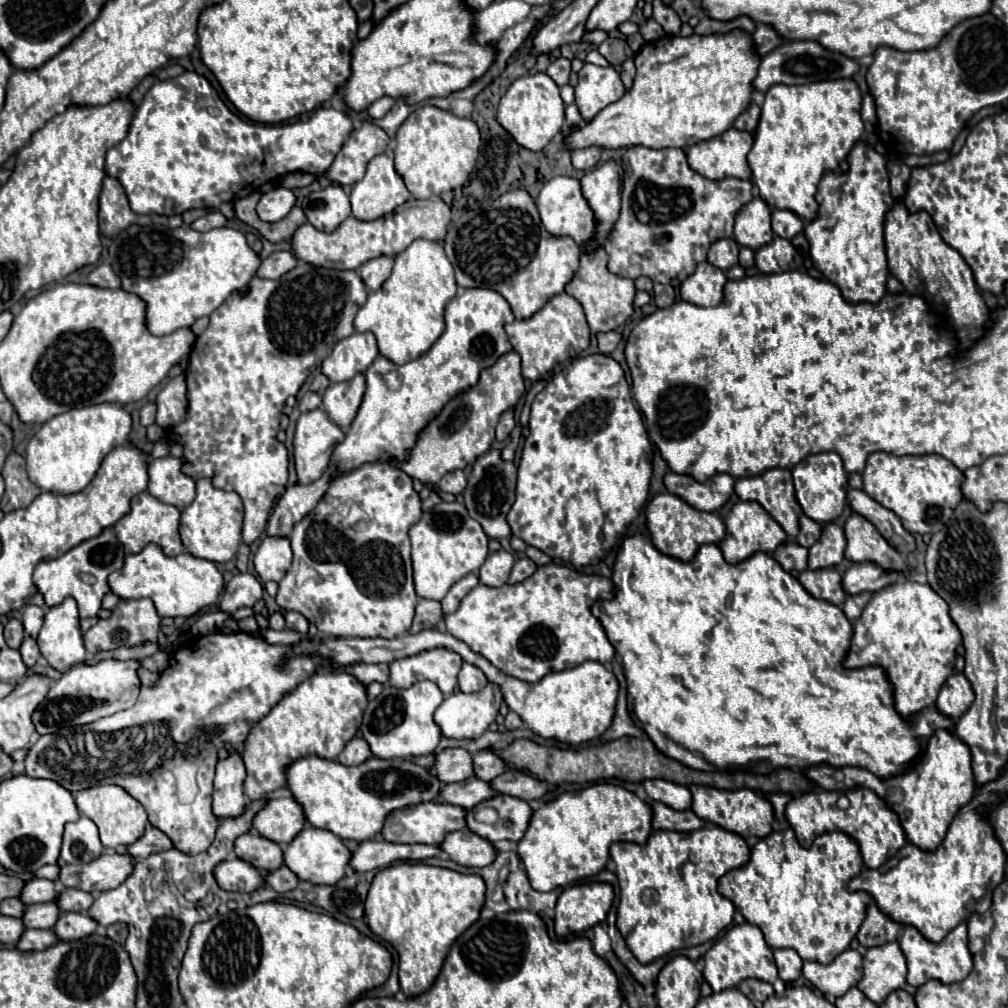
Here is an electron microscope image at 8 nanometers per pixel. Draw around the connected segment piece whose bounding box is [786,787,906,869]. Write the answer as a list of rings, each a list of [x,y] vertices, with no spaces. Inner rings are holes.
[[[858,787],[858,789],[850,789],[846,791],[846,797],[850,799],[850,809],[842,811],[836,807],[840,793],[802,793],[798,797],[794,797],[788,805],[786,805],[786,819],[790,823],[790,827],[794,829],[800,845],[804,849],[808,849],[812,845],[812,841],[828,831],[842,831],[846,835],[850,835],[862,853],[864,865],[868,869],[878,869],[886,859],[894,857],[894,853],[898,853],[898,849],[906,843],[906,835],[900,827],[898,817],[884,805],[884,801],[870,789]]]

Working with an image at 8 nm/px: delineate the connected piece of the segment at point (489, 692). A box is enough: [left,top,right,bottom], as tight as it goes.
[434,683,502,739]

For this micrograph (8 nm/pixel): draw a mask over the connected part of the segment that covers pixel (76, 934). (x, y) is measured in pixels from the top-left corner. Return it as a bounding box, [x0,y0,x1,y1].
[54,913,98,941]

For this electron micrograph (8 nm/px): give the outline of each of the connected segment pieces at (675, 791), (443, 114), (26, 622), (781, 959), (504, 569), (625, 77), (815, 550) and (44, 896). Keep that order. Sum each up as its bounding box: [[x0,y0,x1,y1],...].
[[642,779,692,811],[394,105,480,199],[22,605,44,637],[774,949,802,983],[478,549,514,587],[622,59,636,91],[808,523,846,569],[22,879,58,905]]

